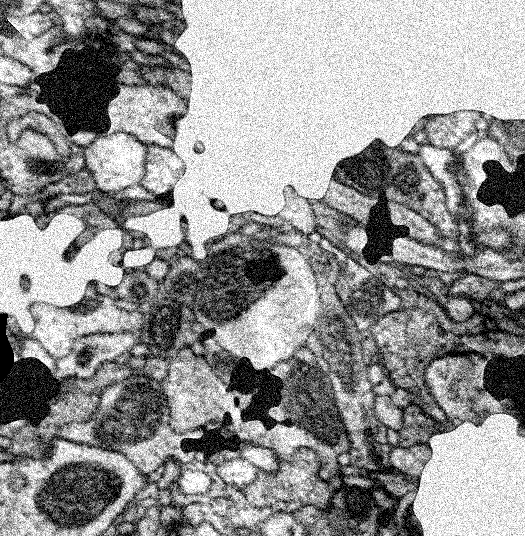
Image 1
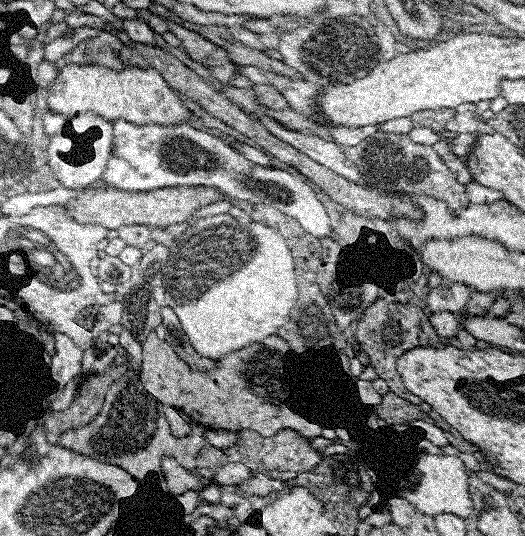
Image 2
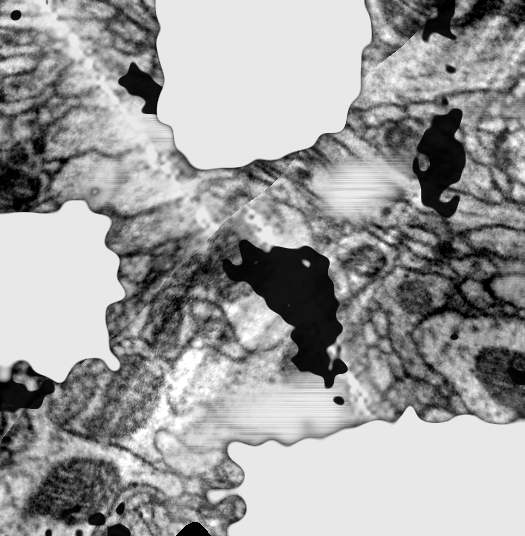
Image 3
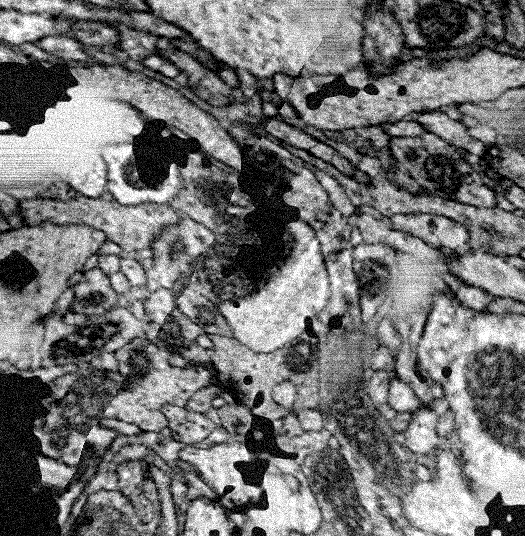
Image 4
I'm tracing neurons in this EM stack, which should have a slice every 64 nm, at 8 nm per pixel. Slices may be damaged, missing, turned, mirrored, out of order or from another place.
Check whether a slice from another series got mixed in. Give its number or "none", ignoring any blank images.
none

